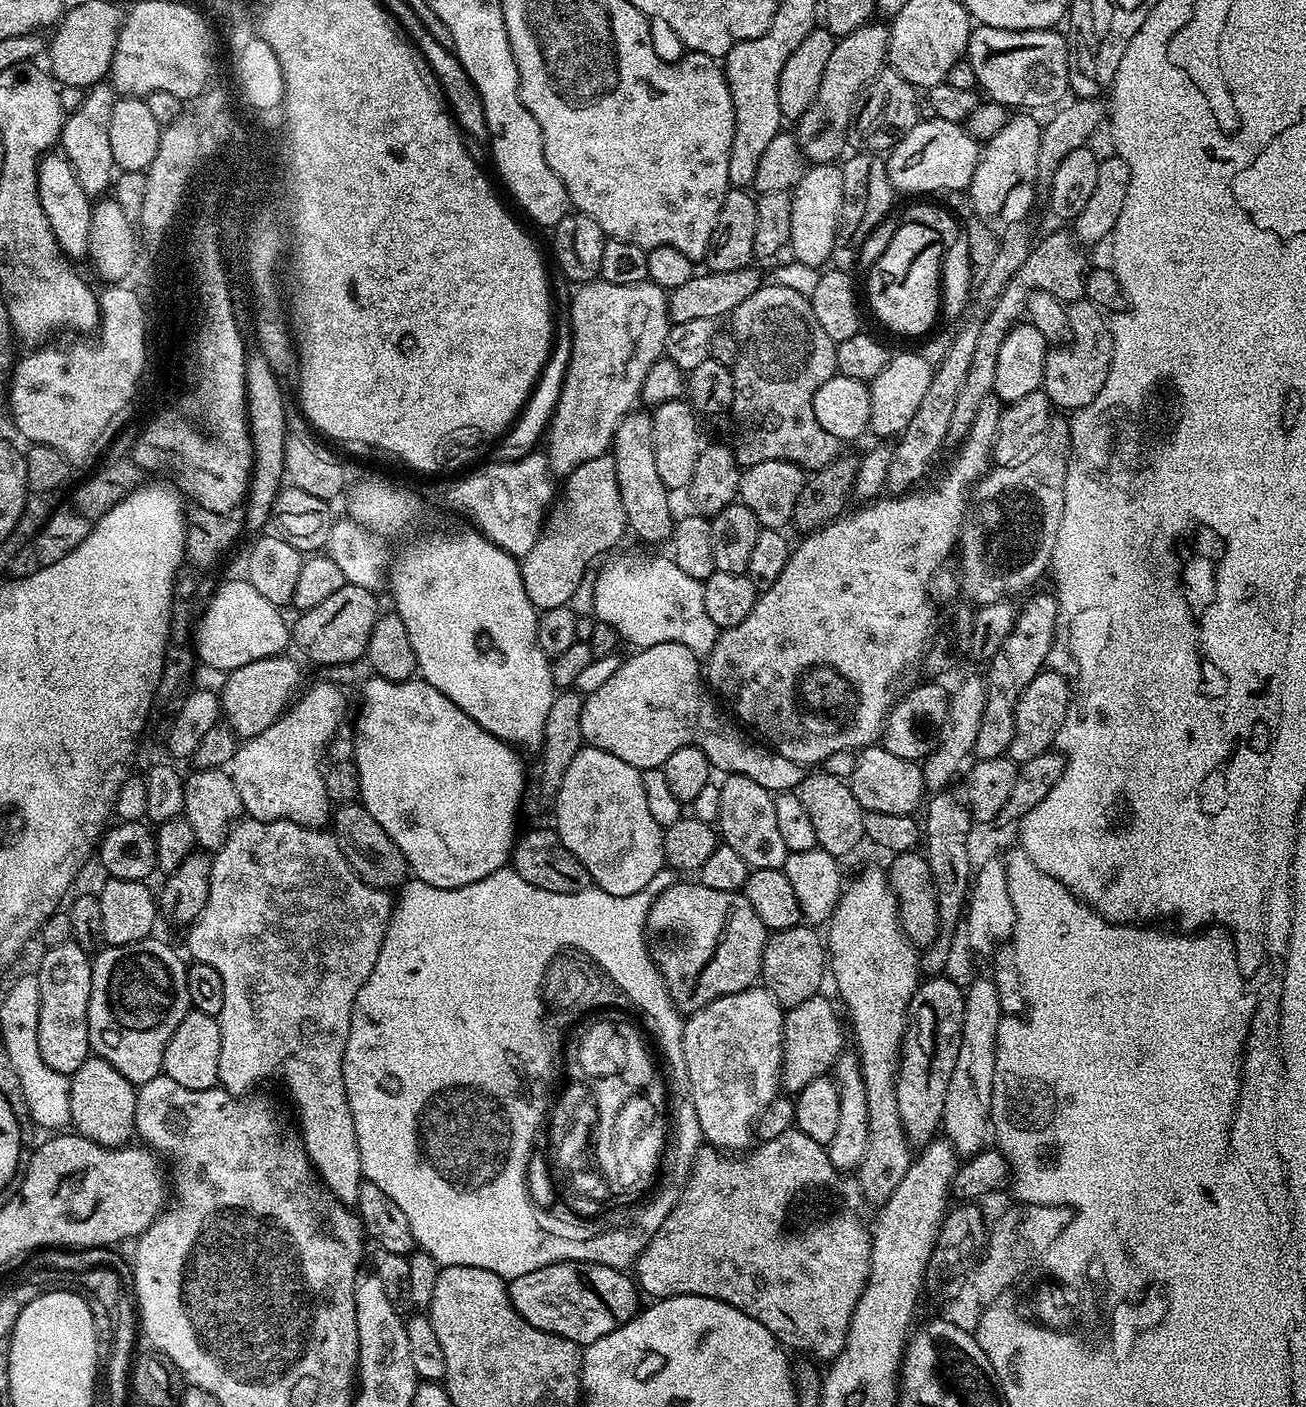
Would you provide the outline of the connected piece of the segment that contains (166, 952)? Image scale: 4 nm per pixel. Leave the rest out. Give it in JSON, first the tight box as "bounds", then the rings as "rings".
{"bounds":[88,939,192,1086],"rings":[[[156,939],[139,940],[133,944],[123,944],[122,946],[104,946],[92,960],[92,985],[90,986],[90,1006],[88,1007],[88,1046],[95,1055],[100,1056],[106,1062],[110,1062],[110,1066],[114,1066],[114,1070],[118,1070],[118,1074],[122,1074],[122,1078],[126,1078],[133,1086],[151,1084],[163,1073],[166,1046],[170,1042],[174,1030],[178,1030],[178,1022],[182,1022],[182,1018],[186,1018],[186,1014],[192,1006],[190,993],[186,990],[188,970],[185,957],[183,955],[180,957],[166,941]]]}

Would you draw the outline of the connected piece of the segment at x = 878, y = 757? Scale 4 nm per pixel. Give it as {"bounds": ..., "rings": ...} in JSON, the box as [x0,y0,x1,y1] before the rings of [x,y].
{"bounds":[849,744,925,815],"rings":[[[880,744],[861,749],[856,767],[849,781],[852,793],[863,811],[878,811],[884,814],[911,815],[923,803],[922,792],[925,791],[923,767],[917,761],[899,758],[888,752]]]}

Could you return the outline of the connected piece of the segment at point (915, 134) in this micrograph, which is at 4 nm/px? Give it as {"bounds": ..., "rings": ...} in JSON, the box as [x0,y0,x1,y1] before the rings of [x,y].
{"bounds":[886,117,978,196],"rings":[[[929,117],[930,120],[923,119],[917,121],[914,127],[908,131],[899,143],[889,151],[886,158],[888,165],[888,177],[891,180],[895,191],[916,192],[918,196],[922,192],[938,192],[940,190],[960,190],[967,189],[970,181],[973,180],[976,165],[972,163],[972,148],[978,142],[971,137],[969,131],[961,124],[938,117]]]}

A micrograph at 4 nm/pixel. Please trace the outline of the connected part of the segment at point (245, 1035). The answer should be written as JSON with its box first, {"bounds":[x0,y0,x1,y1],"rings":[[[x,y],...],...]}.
{"bounds":[186,818,394,1206],"rings":[[[241,818],[228,831],[224,845],[215,849],[212,856],[212,873],[208,875],[208,901],[202,914],[198,914],[198,918],[186,928],[189,952],[187,955],[192,955],[191,959],[197,964],[214,966],[214,970],[222,974],[222,986],[226,986],[226,1002],[222,1006],[222,1014],[218,1017],[222,1034],[222,1050],[218,1054],[219,1087],[226,1089],[231,1096],[244,1098],[249,1095],[248,1088],[254,1087],[255,1084],[264,1084],[267,1080],[281,1080],[289,1098],[296,1103],[296,1112],[300,1115],[300,1139],[304,1141],[304,1149],[312,1160],[317,1176],[341,1202],[349,1206],[355,1205],[358,1186],[362,1183],[354,1118],[350,1114],[348,1096],[344,1093],[344,1055],[346,1042],[350,1038],[350,1014],[354,998],[358,990],[362,990],[362,982],[370,978],[370,970],[374,970],[374,962],[378,962],[378,950],[382,950],[382,938],[388,928],[393,907],[394,896],[391,891],[366,886],[362,878],[354,874],[331,831],[312,828],[306,824],[295,824],[290,820]]]}

